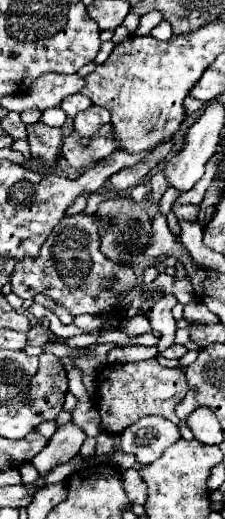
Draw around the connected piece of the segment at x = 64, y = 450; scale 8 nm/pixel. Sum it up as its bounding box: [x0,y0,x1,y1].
[32,422,86,474]

